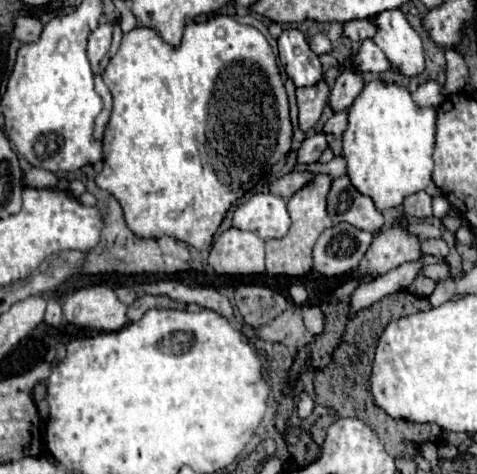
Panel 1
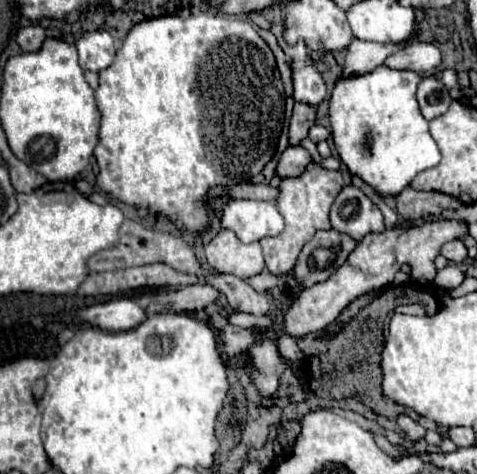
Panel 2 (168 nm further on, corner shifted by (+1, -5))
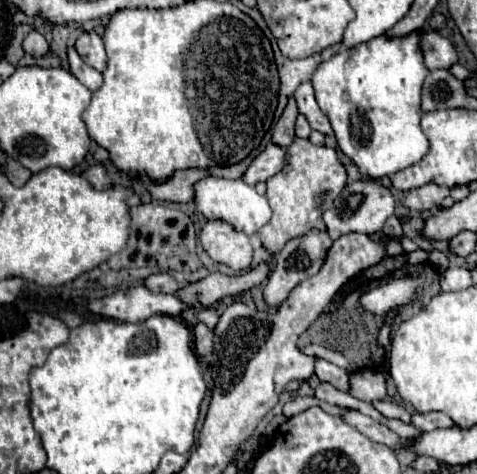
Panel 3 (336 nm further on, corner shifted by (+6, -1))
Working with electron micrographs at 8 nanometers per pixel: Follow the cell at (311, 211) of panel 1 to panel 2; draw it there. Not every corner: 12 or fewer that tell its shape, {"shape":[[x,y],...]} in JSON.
{"shape":[[311,162],[281,182],[285,230],[261,240],[275,276],[291,274],[301,248],[331,228],[341,172]]}

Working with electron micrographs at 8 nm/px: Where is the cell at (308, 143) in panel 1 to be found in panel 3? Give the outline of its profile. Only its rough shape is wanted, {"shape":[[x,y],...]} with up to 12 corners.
{"shape":[[268,144],[250,162],[242,180],[266,182],[284,166],[284,150]]}

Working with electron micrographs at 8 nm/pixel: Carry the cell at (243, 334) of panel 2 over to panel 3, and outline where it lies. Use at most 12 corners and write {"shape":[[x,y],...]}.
{"shape":[[204,324],[192,326],[198,356],[212,352],[214,334]]}

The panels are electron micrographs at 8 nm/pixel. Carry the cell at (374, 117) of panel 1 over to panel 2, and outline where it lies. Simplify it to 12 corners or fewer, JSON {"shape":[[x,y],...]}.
{"shape":[[417,72],[341,78],[331,134],[351,176],[401,194],[441,160]]}

